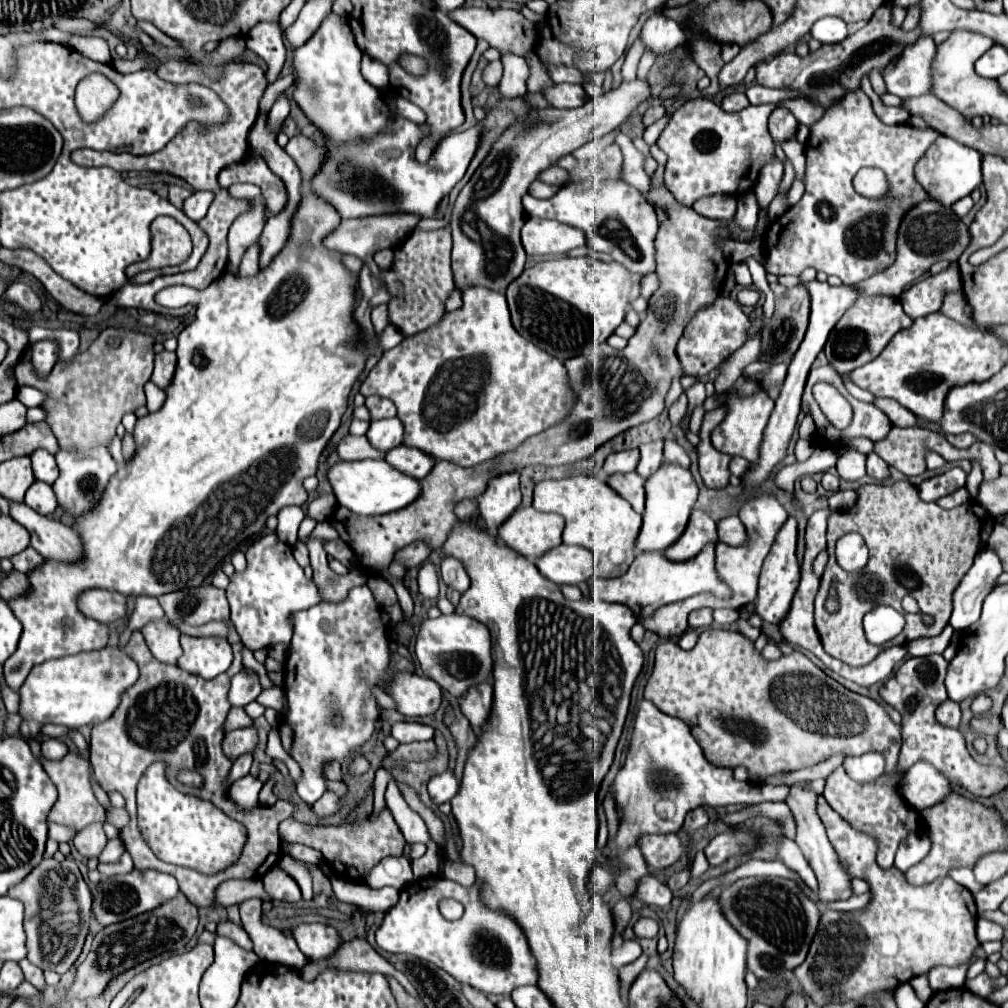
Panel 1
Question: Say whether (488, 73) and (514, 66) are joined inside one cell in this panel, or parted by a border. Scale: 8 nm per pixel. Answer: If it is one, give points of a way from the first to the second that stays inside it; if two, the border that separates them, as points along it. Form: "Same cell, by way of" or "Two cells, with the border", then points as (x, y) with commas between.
Two cells, with the border (499, 87), (499, 84), (503, 79), (504, 72), (503, 63), (501, 62), (501, 59)

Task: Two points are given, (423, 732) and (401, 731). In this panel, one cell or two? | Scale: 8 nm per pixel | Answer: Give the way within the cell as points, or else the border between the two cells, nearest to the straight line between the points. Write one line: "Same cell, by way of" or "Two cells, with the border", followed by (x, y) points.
Same cell, by way of (412, 730)

